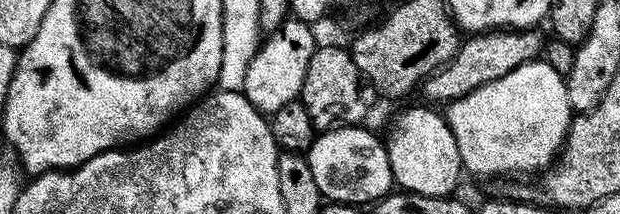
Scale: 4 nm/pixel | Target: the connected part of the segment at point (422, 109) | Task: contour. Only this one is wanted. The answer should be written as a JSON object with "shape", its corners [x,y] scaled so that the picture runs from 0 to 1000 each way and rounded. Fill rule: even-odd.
{"shape":[[[679,486],[652,519],[635,570],[621,650],[634,846],[668,907],[724,921],[747,808],[740,678],[715,528]]]}

